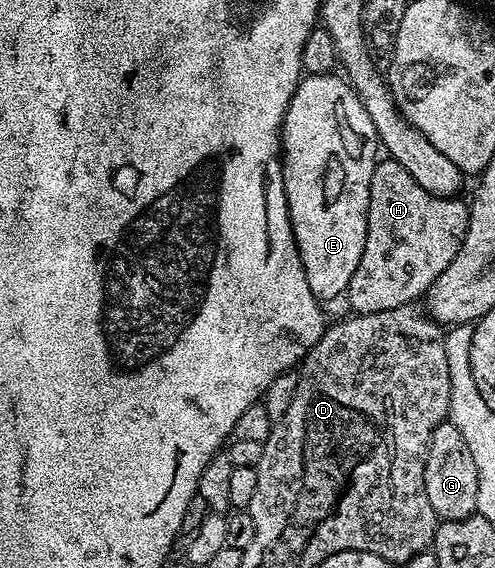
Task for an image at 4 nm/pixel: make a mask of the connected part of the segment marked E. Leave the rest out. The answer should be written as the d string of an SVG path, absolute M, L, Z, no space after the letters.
M337 73L305 75L291 97L291 105L281 126L281 172L291 229L307 273L307 285L319 301L340 300L359 266L359 257L363 257L363 245L367 241L371 173L378 162L377 130L367 109L363 109L363 101L359 101L353 92L353 86Z

